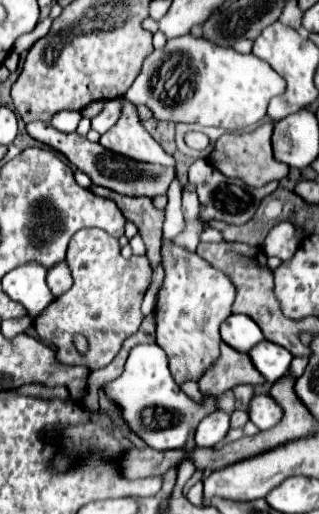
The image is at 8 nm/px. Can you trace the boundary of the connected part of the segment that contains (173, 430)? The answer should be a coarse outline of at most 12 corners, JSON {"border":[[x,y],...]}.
{"border":[[156,343],[106,393],[152,449],[182,449],[218,397],[188,397]]}

